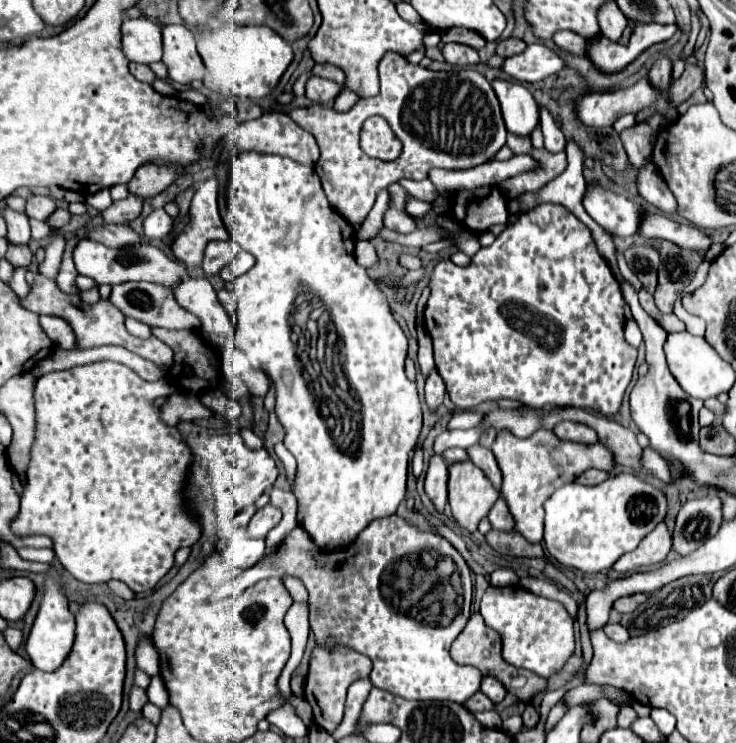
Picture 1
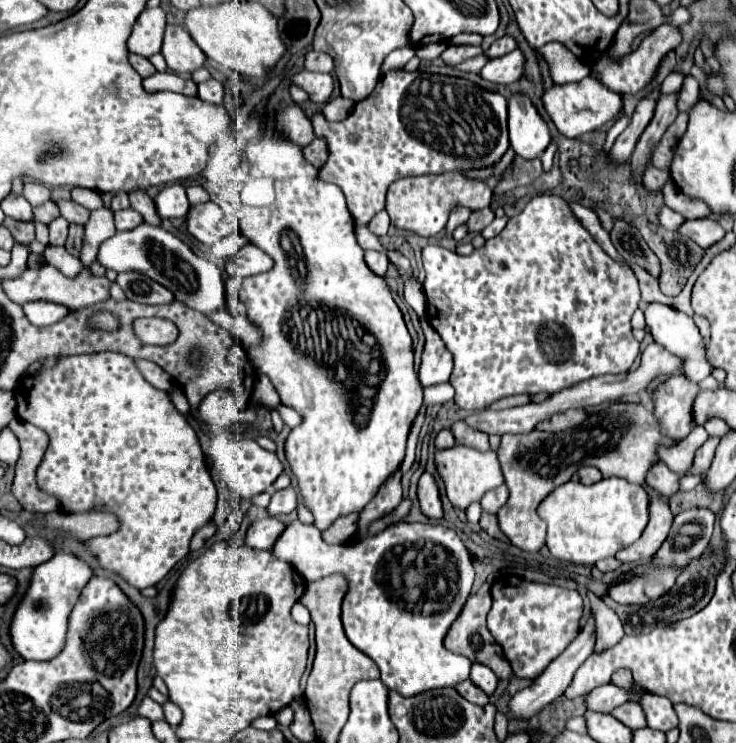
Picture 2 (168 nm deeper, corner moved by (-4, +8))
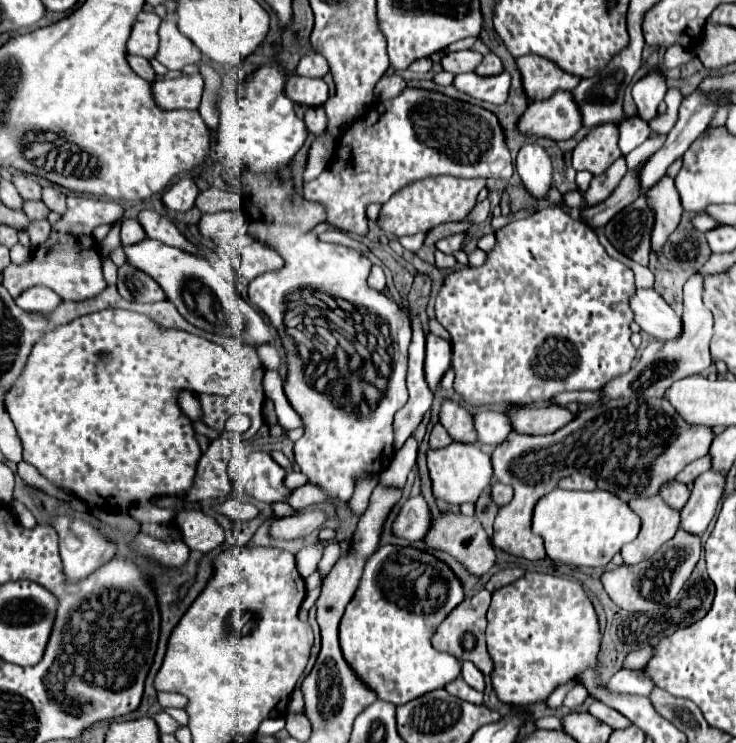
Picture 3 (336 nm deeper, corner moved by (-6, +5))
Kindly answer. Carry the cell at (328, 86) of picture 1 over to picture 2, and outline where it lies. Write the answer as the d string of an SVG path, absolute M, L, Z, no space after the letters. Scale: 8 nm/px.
M299 71L291 77L291 83L305 89L309 99L313 103L325 103L331 97L333 91L333 77L327 73L311 73L311 71Z

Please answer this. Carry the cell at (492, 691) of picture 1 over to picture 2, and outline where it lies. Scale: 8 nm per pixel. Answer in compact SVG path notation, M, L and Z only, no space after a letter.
M473 663L473 665L471 665L471 675L469 675L469 679L471 679L479 689L483 689L487 695L491 695L491 693L495 691L495 687L497 687L497 677L493 675L493 671L491 671L489 667L485 667L485 665L481 665L481 663Z

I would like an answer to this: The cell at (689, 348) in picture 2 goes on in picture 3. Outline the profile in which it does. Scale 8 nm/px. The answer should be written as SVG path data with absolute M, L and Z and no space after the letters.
M637 290L631 308L641 330L657 340L675 340L683 332L681 318L655 290Z

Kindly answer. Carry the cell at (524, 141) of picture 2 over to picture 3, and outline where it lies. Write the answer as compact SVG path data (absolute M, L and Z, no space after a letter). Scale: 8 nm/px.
M527 142L517 154L517 172L523 180L523 186L533 198L543 198L553 184L551 178L551 158L543 146L537 142Z

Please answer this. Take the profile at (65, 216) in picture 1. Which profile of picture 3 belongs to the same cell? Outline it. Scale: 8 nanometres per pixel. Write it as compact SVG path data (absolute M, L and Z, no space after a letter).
M25 202L23 212L29 216L29 220L45 220L49 214L49 208L43 202Z

